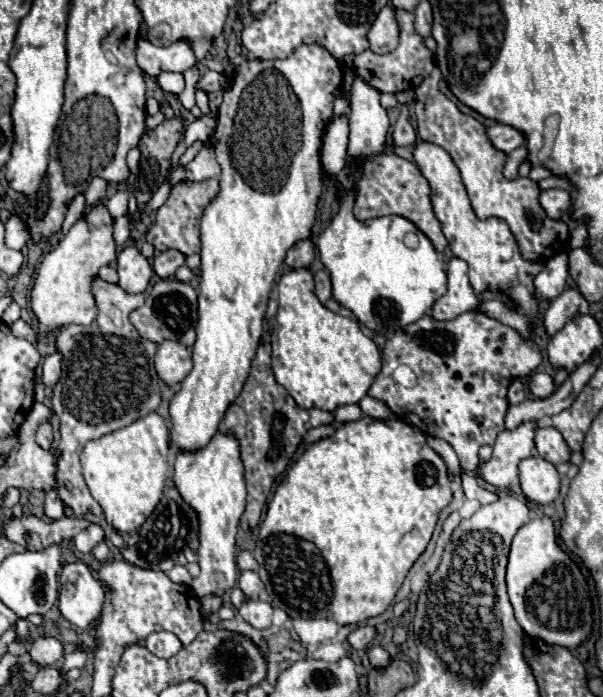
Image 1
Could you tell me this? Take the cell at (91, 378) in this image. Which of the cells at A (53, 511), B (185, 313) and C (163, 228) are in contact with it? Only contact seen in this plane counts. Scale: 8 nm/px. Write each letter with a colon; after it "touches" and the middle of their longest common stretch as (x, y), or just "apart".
A: touches (59, 496)
B: touches (135, 327)
C: apart

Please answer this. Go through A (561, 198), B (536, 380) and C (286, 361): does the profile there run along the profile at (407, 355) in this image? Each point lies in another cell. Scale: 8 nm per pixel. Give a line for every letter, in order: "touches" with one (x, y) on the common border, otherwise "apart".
A: apart
B: touches (528, 374)
C: touches (377, 374)

